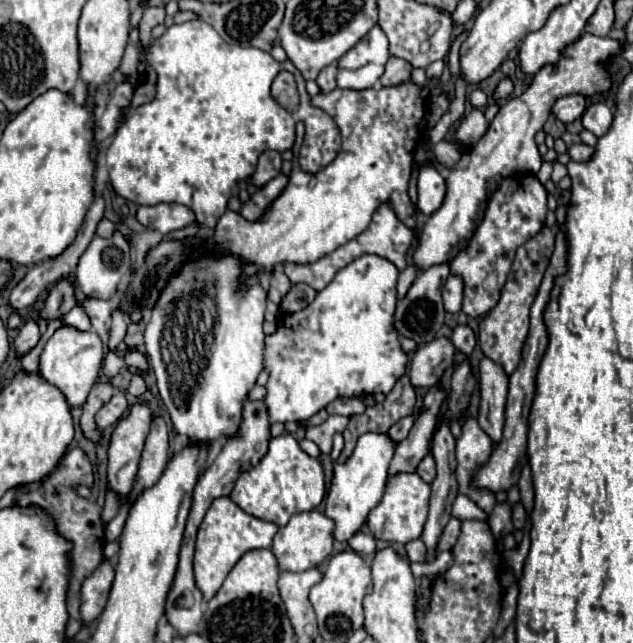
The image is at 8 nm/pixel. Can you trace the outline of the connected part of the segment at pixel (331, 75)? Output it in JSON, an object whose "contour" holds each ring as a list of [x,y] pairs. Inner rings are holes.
{"contour":[[[331,63],[329,67],[325,67],[323,71],[321,71],[321,75],[317,77],[317,83],[319,83],[319,87],[321,87],[321,91],[333,91],[335,87],[337,87],[337,83],[335,83],[335,73],[337,73],[337,63]]]}

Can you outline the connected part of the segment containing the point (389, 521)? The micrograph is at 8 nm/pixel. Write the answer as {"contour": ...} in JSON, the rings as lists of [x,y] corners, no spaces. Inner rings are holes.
{"contour":[[[417,473],[389,475],[381,503],[375,509],[371,509],[367,517],[367,527],[373,533],[373,537],[389,543],[409,543],[413,539],[419,539],[427,521],[429,495],[431,487]]]}

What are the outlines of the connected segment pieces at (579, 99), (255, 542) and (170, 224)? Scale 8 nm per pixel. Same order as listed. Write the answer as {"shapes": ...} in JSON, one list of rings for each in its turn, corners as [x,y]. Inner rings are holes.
{"shapes":[[[[567,95],[567,97],[561,97],[555,101],[553,115],[557,119],[561,119],[563,123],[571,123],[583,115],[585,107],[587,107],[587,103],[585,103],[583,95]]],[[[217,497],[207,509],[203,523],[199,525],[197,543],[195,543],[195,581],[197,581],[197,587],[203,591],[203,597],[209,601],[217,593],[227,573],[233,569],[233,565],[239,561],[243,553],[251,549],[271,547],[271,541],[277,529],[279,527],[275,523],[263,521],[245,513],[229,497]]],[[[157,203],[155,207],[141,205],[137,209],[137,221],[149,229],[157,229],[167,235],[169,231],[183,229],[195,221],[195,215],[189,207],[179,203]]]]}

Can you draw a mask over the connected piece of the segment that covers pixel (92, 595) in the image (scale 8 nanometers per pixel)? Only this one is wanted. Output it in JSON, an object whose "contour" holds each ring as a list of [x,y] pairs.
{"contour":[[[103,561],[99,569],[85,579],[83,589],[81,589],[81,617],[85,625],[91,625],[93,619],[103,611],[107,603],[107,595],[113,583],[113,567],[109,561]]]}

